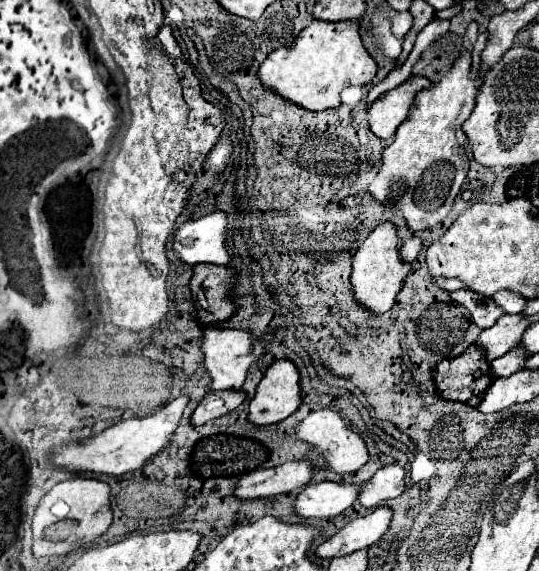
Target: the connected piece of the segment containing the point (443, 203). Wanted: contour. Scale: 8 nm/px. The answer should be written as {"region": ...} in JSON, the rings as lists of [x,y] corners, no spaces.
{"region":[[[471,22],[463,34],[461,52],[453,58],[451,68],[437,84],[417,94],[415,110],[397,128],[393,142],[383,150],[383,168],[369,184],[369,194],[377,200],[399,206],[411,230],[423,230],[443,222],[469,172],[469,158],[465,152],[467,136],[461,124],[471,116],[481,90],[477,78],[471,78],[471,48],[477,36],[479,24]]]}

